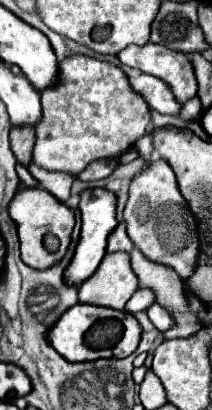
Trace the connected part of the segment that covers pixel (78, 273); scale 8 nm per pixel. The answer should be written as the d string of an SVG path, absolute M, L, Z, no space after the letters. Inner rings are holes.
M84 189L80 193L80 205L78 207L82 213L82 233L80 233L80 243L76 247L76 255L64 273L66 283L82 283L98 269L100 261L106 255L108 235L118 225L118 221L116 221L116 195L108 189ZM92 195L94 195L94 199L90 199Z

